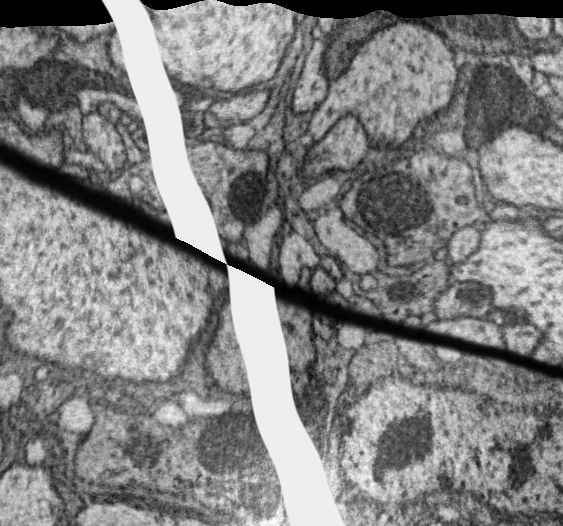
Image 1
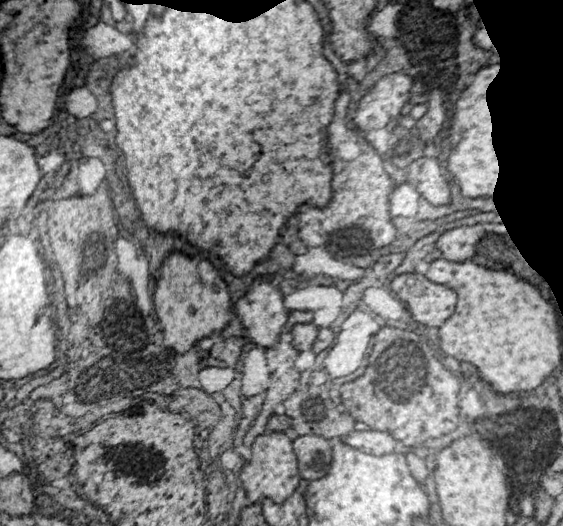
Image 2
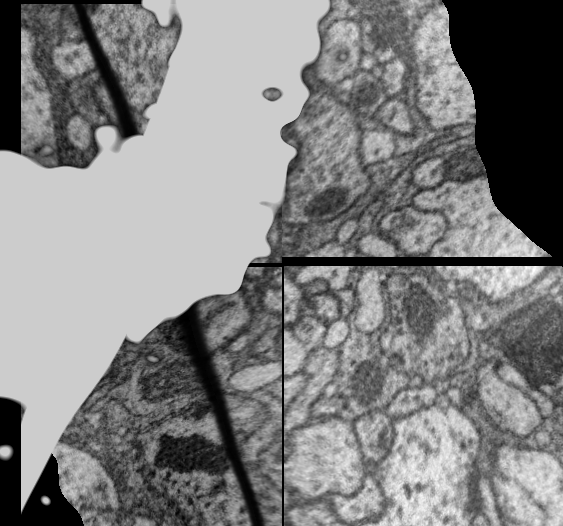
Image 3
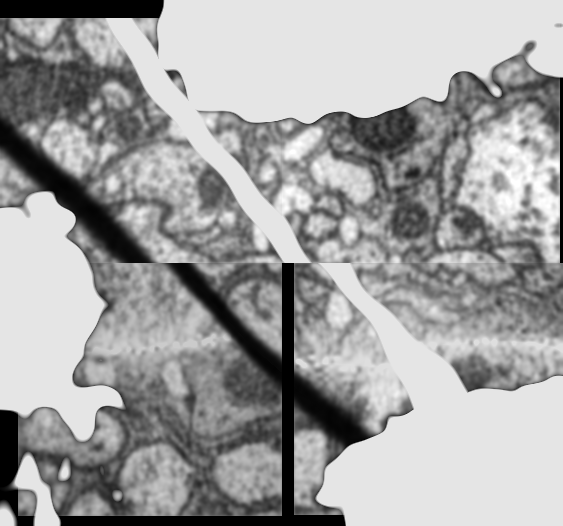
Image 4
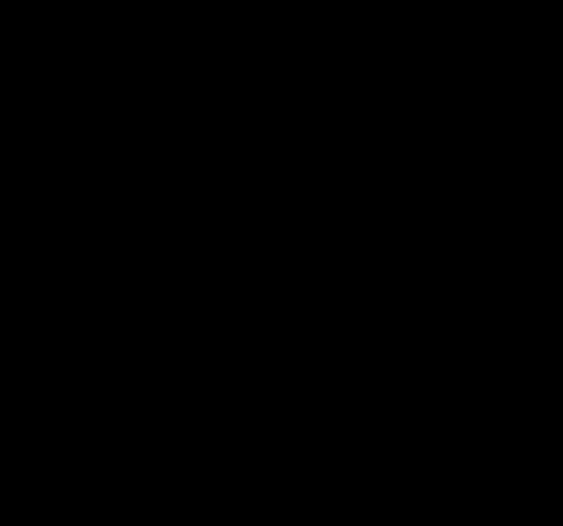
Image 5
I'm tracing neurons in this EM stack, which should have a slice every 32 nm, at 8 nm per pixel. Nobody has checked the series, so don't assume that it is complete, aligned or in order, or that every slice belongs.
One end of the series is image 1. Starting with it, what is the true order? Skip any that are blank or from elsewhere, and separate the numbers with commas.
1, 2, 4, 3

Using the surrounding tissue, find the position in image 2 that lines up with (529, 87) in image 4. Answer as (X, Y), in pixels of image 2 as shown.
(442, 501)

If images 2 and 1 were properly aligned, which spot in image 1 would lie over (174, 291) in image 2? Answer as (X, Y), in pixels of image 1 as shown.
(227, 362)

